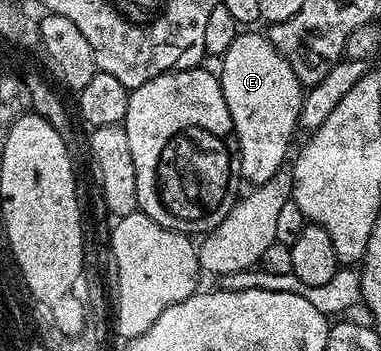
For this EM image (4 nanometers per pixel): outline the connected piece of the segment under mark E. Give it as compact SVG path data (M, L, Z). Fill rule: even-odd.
M257 29L242 30L231 41L231 49L220 56L221 71L219 78L223 97L227 101L227 109L231 113L233 133L237 137L237 149L241 156L241 179L249 185L258 185L271 181L276 173L285 166L285 154L293 143L293 134L299 131L301 122L301 100L303 85L299 77L295 77L295 69L275 49L275 45Z

